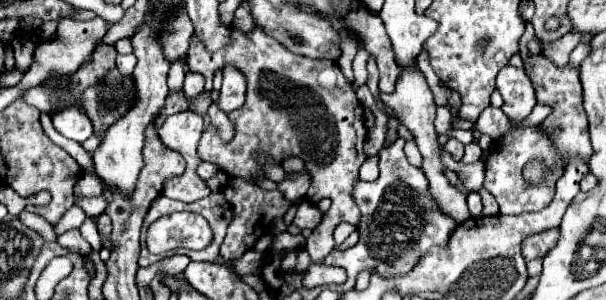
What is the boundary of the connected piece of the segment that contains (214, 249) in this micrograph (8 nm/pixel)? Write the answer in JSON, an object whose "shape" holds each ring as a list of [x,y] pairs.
{"shape":[[[212,242],[208,248],[200,250],[200,252],[192,252],[192,250],[186,250],[186,256],[190,256],[190,260],[202,260],[202,262],[216,262],[220,258],[220,252],[218,252],[218,244]]]}

